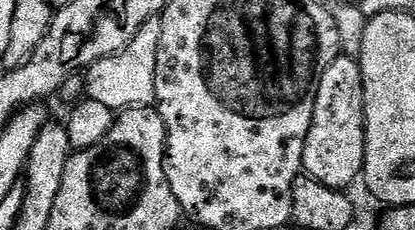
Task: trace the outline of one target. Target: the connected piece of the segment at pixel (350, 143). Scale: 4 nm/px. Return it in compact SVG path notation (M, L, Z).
M340 56L324 72L320 80L320 88L316 96L316 108L312 112L312 124L304 144L302 169L307 175L320 184L333 190L345 191L354 181L361 179L366 164L366 113L364 112L364 80L362 79L362 63L357 57Z

